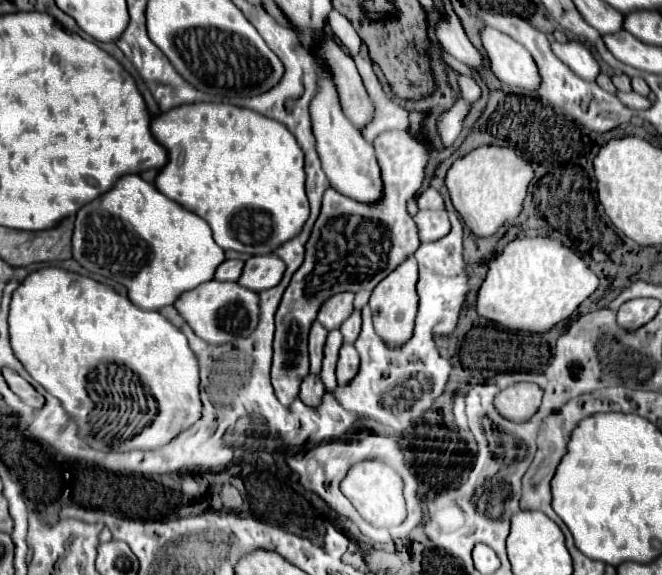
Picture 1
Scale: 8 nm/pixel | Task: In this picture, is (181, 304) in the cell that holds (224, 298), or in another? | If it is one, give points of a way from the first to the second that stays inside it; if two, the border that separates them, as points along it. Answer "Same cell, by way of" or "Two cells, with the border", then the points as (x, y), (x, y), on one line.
Same cell, by way of (199, 306)

